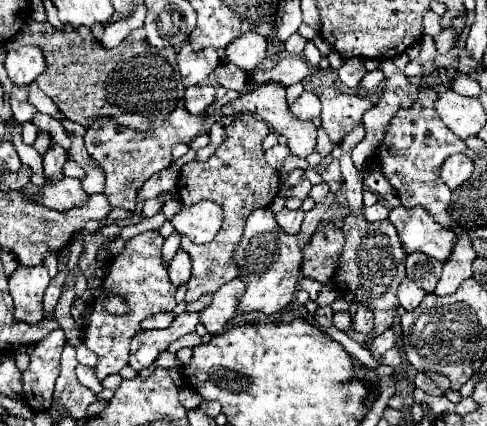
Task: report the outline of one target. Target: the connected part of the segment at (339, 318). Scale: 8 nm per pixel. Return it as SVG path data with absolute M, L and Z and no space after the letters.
M335 312L335 316L333 316L333 326L337 326L339 330L343 330L343 332L347 332L347 330L351 330L351 312Z

